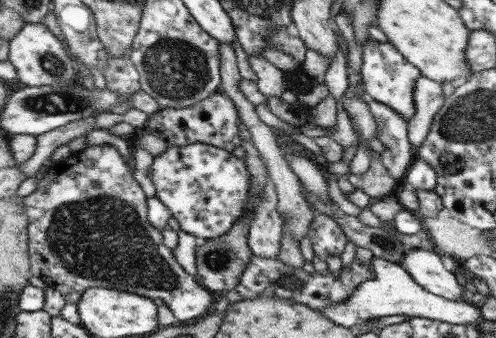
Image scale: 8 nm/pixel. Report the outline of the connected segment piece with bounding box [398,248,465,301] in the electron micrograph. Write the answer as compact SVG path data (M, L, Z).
M420 248L409 250L399 259L398 265L423 290L450 301L465 301L461 298L463 281L447 271L437 253Z

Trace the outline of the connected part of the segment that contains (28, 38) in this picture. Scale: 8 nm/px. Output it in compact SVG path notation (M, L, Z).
M27 23L21 33L10 42L8 59L12 62L13 68L17 69L17 79L27 87L55 85L62 80L74 80L78 73L66 44L61 42L44 23Z

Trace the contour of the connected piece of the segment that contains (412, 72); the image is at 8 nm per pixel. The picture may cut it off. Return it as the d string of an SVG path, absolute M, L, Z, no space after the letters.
M369 39L362 45L362 62L360 75L362 90L369 100L379 102L399 114L401 120L409 120L413 116L413 87L419 71L409 64L397 50L387 42L375 42Z

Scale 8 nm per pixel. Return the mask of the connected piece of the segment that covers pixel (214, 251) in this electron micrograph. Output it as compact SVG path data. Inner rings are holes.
M243 219L234 224L234 227L217 239L207 239L200 243L197 250L198 280L200 283L219 295L223 291L236 288L251 262L254 254L248 243L250 235L250 224L247 219Z

